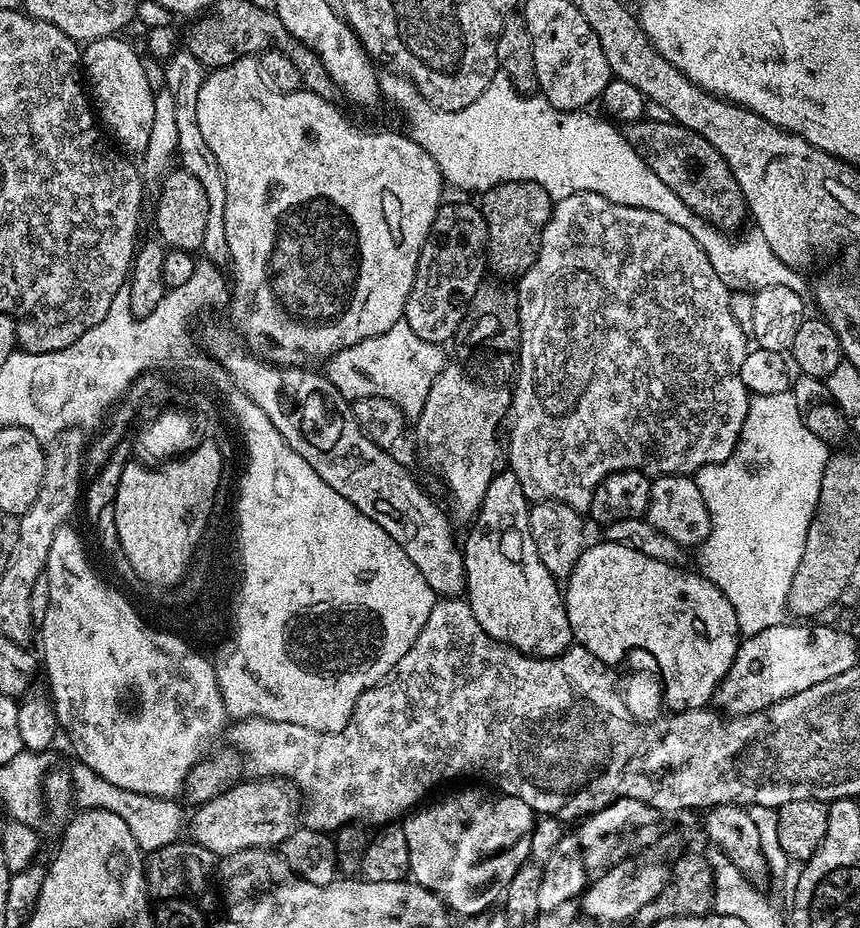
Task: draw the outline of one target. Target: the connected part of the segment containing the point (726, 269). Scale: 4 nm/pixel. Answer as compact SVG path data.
M703 221L701 224L696 224L695 240L702 246L702 250L706 251L714 272L718 274L718 278L729 288L729 291L757 292L769 286L785 286L795 293L807 295L810 284L809 281L807 284L802 276L804 274L782 261L782 258L770 249L770 244L766 242L763 234L758 230L751 231L736 240L731 240L729 237L731 235L725 229L718 229Z

